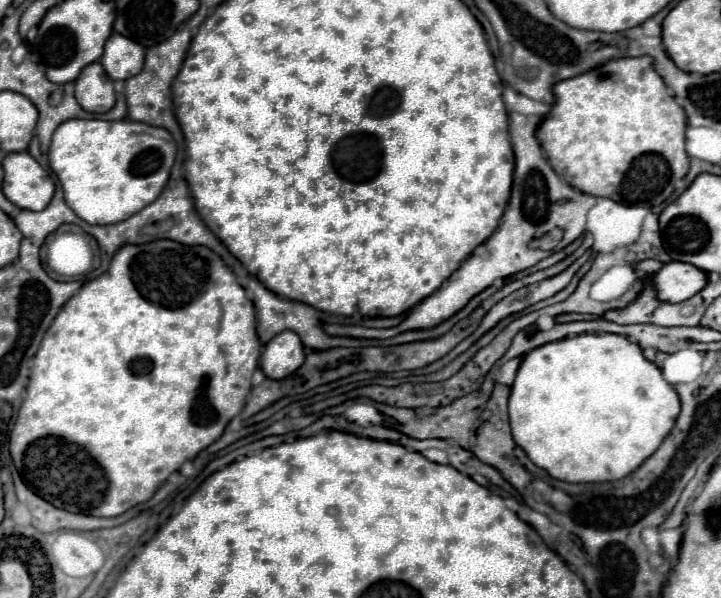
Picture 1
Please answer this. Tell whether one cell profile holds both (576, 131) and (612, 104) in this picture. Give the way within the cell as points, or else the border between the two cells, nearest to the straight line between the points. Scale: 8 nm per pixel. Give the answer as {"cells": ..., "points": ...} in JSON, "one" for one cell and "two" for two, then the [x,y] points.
{"cells":"one","points":[[572,116]]}

